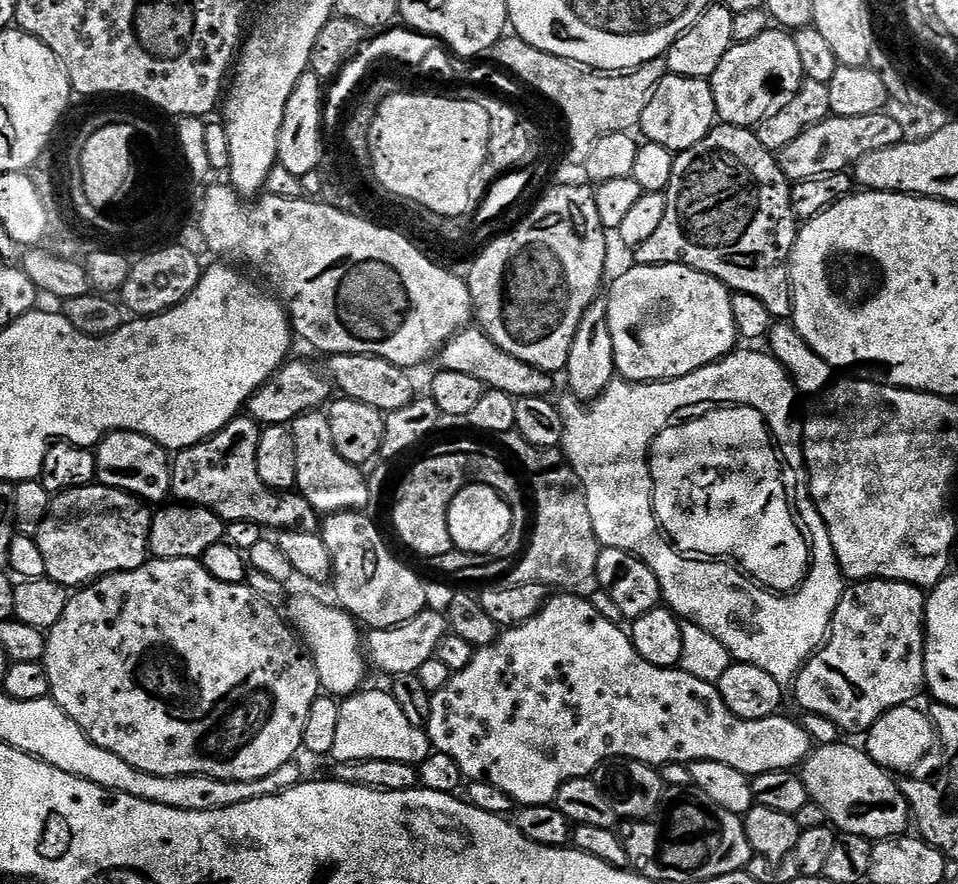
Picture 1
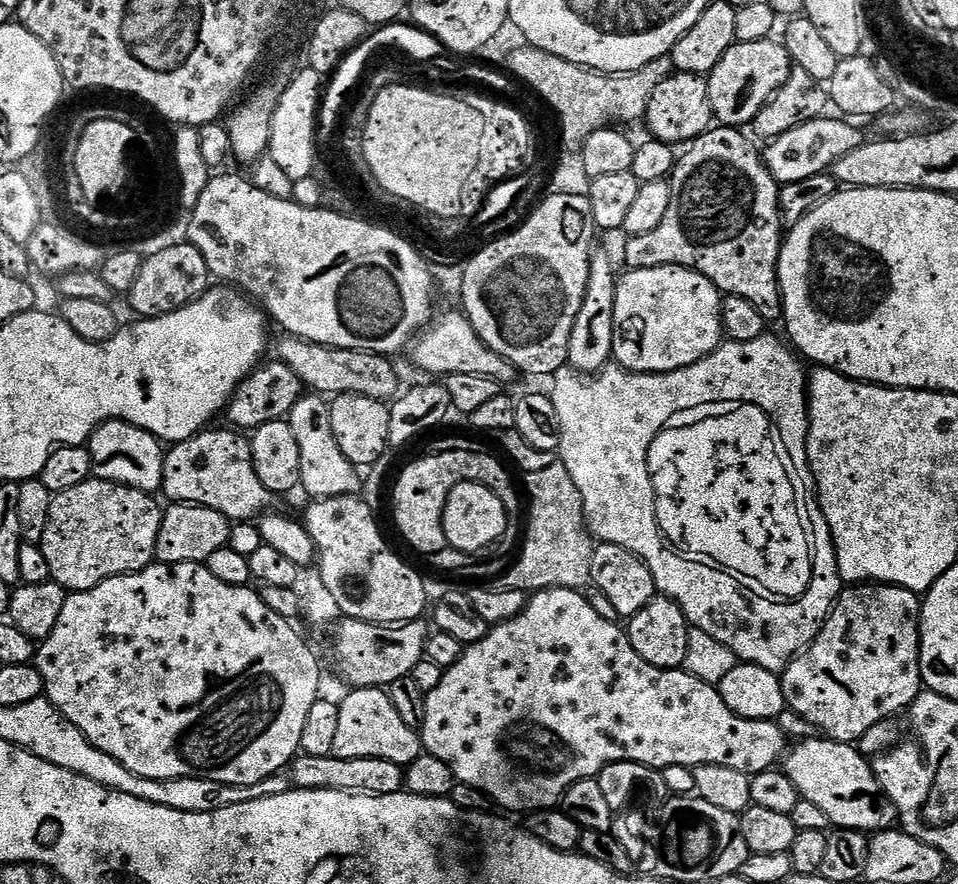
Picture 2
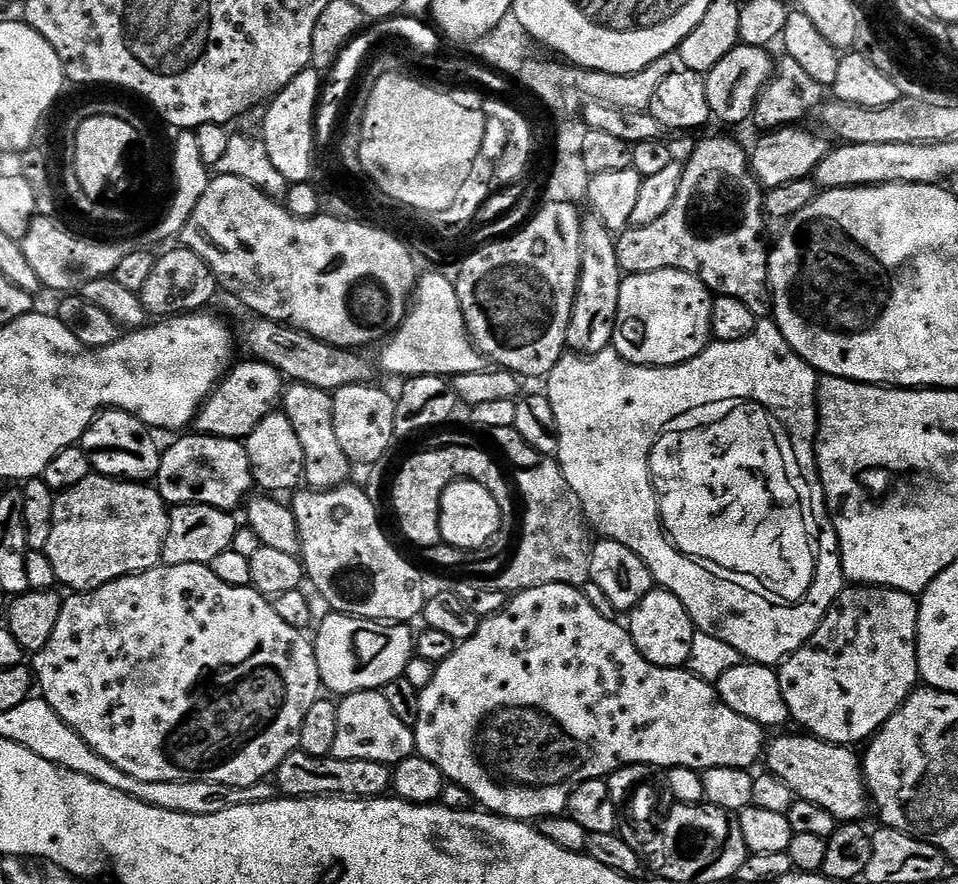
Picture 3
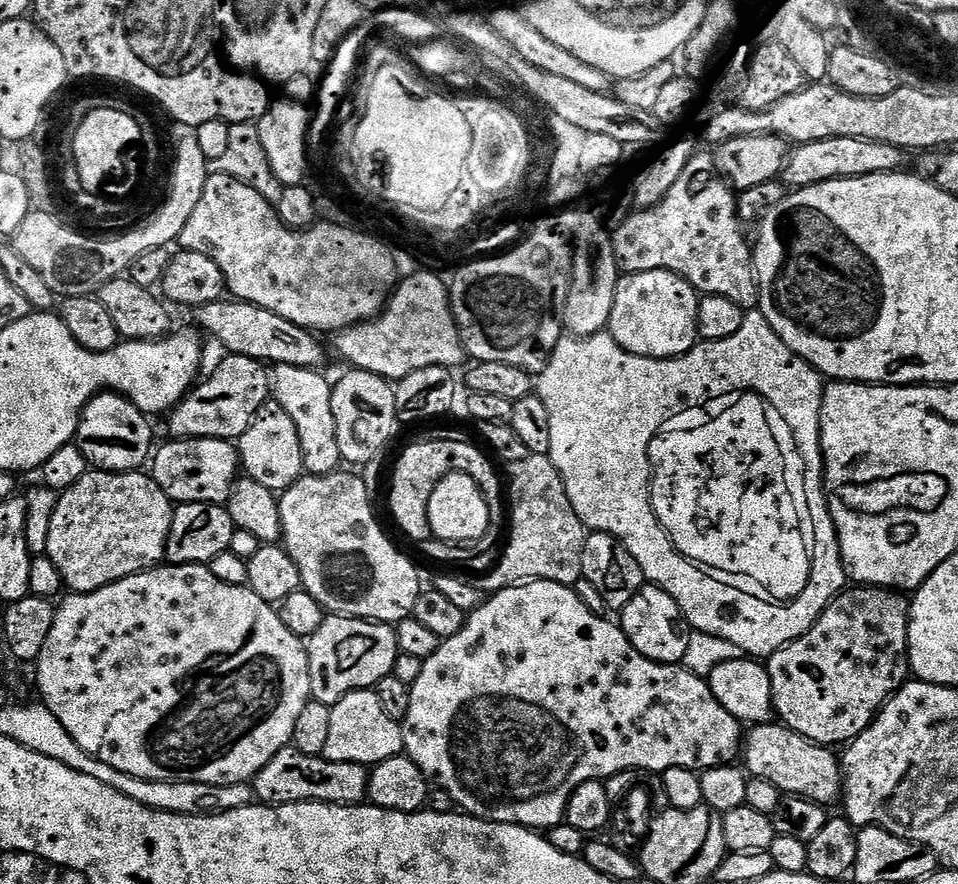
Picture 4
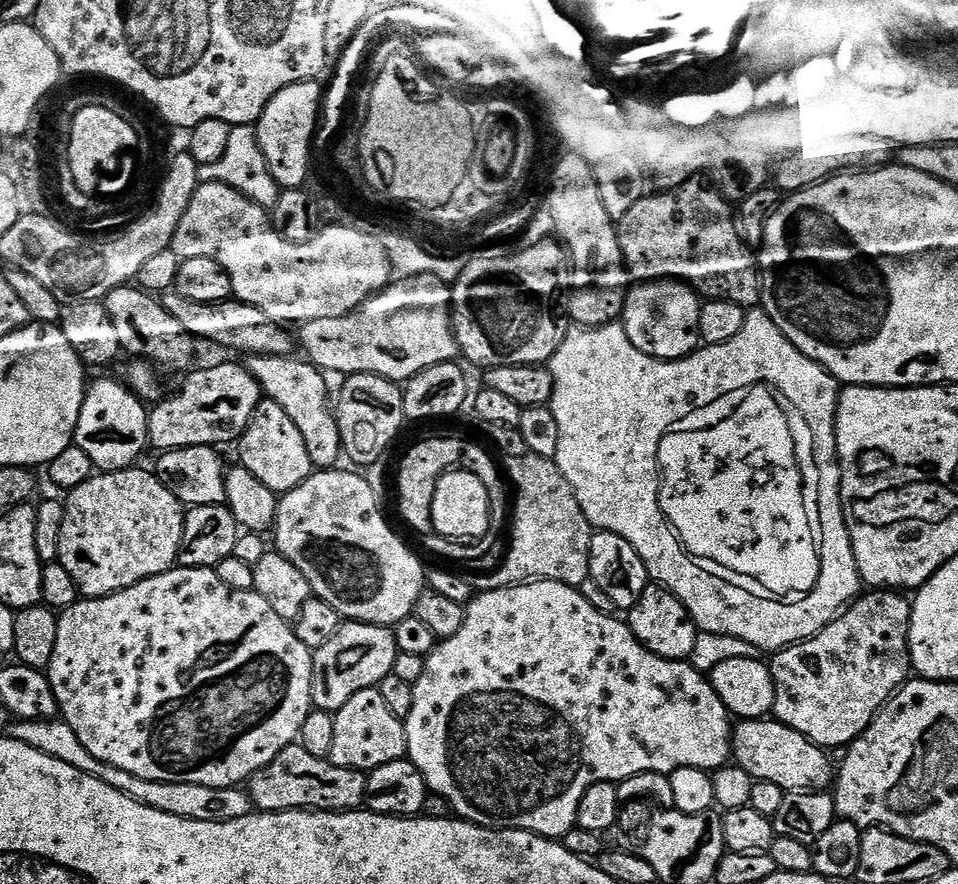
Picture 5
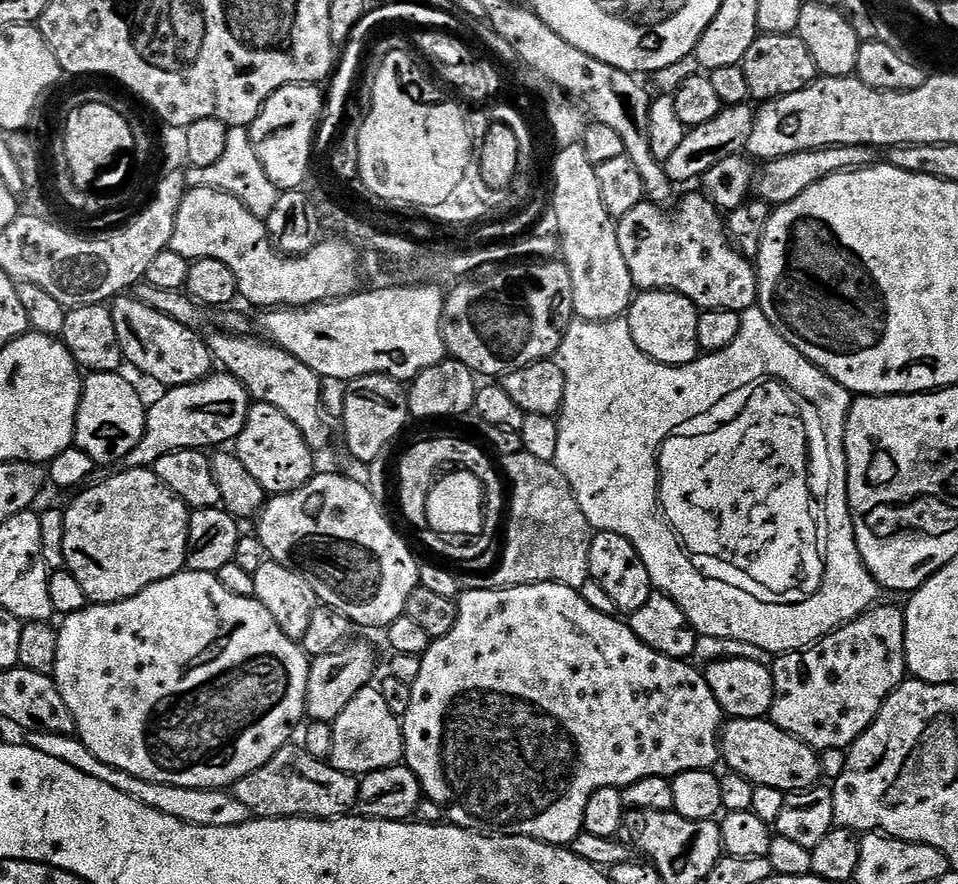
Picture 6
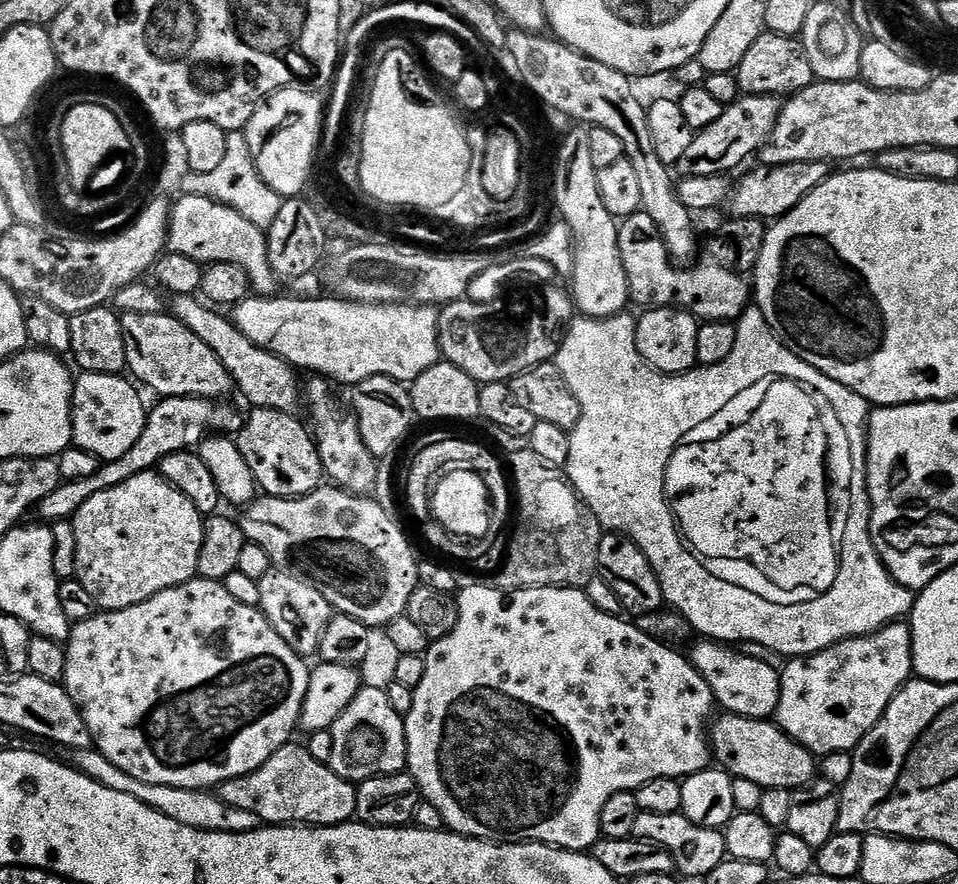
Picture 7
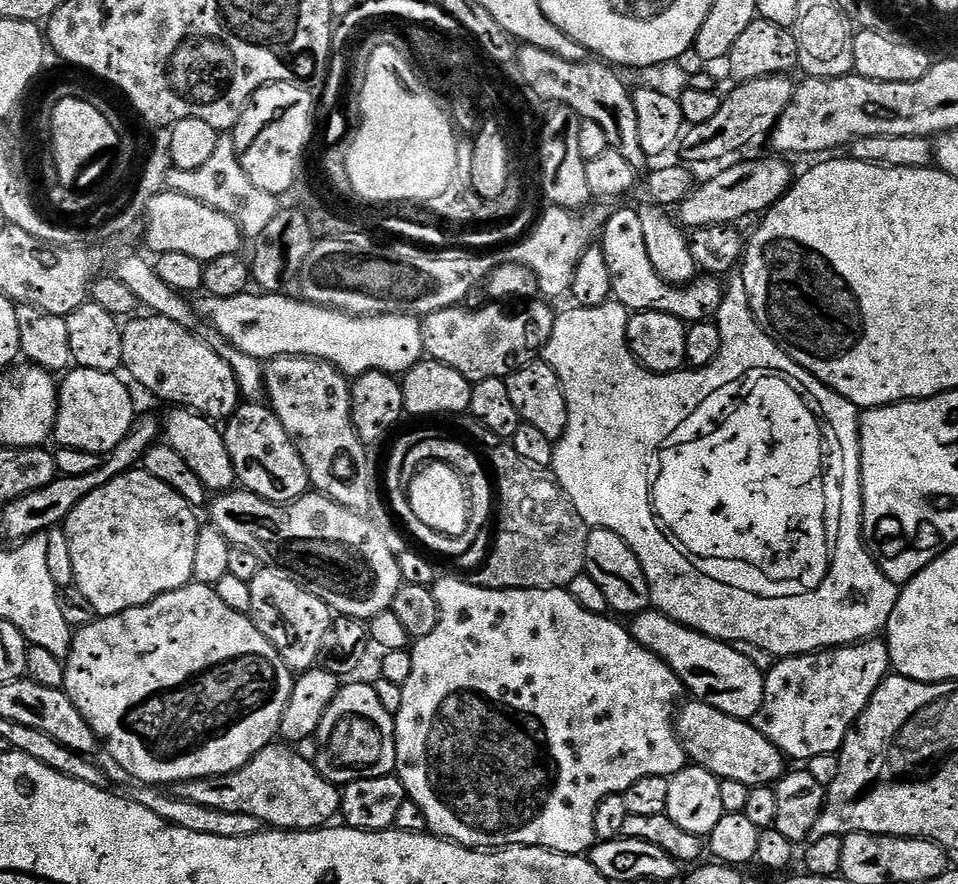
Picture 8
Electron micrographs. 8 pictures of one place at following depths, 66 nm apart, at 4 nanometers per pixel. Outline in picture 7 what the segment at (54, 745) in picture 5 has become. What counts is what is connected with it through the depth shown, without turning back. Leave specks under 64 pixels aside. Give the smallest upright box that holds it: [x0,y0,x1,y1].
[71,748,262,832]

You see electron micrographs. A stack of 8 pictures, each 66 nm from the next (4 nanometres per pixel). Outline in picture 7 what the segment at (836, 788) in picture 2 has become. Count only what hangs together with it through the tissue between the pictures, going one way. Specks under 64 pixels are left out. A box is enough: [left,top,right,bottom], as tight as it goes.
[710,714,817,790]

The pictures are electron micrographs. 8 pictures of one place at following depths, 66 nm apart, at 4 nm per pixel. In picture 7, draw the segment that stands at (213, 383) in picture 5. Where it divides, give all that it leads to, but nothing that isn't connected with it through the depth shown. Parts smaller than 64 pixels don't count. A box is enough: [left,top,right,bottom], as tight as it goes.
[34,396,242,522]

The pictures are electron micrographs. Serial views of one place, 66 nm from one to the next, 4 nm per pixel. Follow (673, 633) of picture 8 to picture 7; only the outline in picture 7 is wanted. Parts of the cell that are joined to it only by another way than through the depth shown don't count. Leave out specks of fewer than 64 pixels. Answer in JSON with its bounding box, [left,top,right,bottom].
[690,638,780,720]

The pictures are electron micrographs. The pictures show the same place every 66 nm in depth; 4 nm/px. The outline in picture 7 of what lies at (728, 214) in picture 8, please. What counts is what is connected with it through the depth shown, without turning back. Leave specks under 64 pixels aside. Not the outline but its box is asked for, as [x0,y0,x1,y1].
[726,162,830,222]

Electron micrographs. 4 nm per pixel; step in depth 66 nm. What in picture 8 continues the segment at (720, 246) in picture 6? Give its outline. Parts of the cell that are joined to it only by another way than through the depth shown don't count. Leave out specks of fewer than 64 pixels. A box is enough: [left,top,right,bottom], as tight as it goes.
[602,208,725,322]

